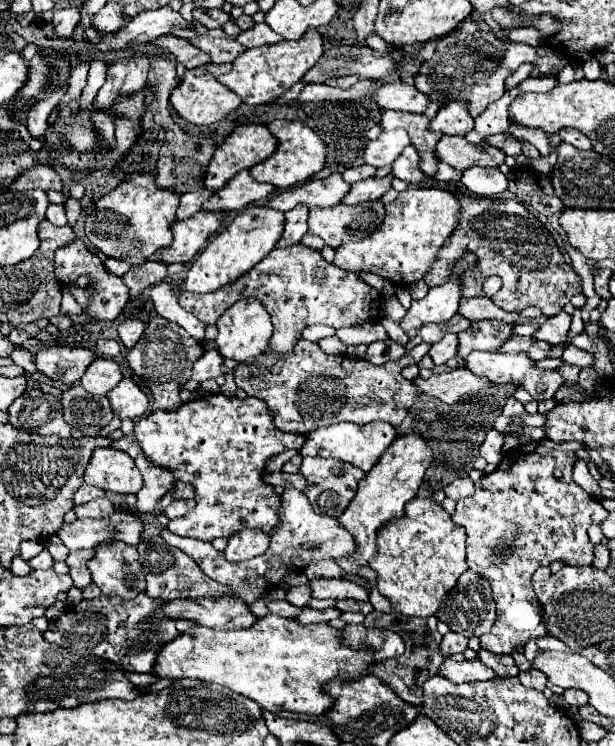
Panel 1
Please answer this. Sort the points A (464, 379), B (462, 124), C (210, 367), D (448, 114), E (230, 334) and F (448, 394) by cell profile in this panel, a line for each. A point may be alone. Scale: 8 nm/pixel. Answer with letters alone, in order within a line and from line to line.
A F
B D
C
E

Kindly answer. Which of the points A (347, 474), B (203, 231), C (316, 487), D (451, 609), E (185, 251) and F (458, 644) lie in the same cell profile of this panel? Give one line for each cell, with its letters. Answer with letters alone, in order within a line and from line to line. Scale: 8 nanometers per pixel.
A C
B E
D
F

